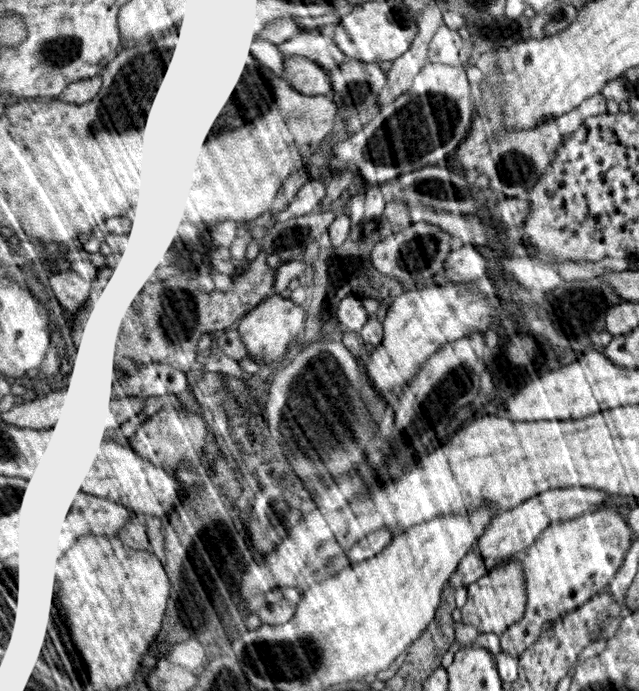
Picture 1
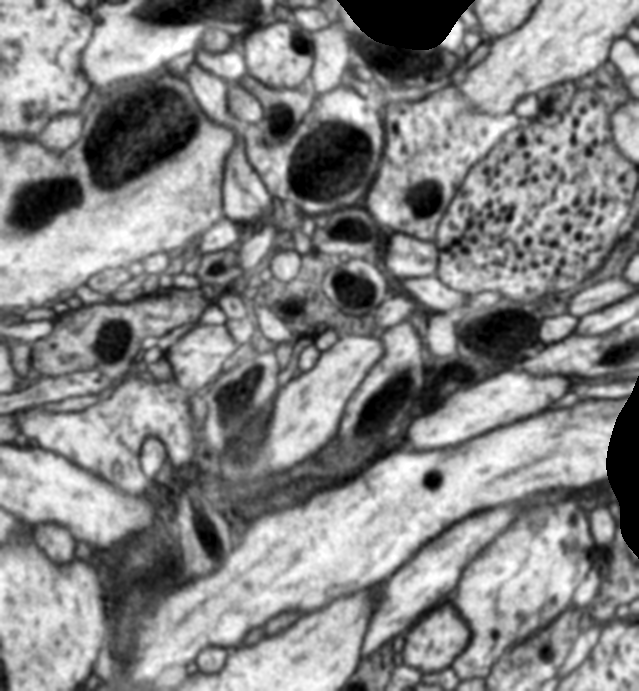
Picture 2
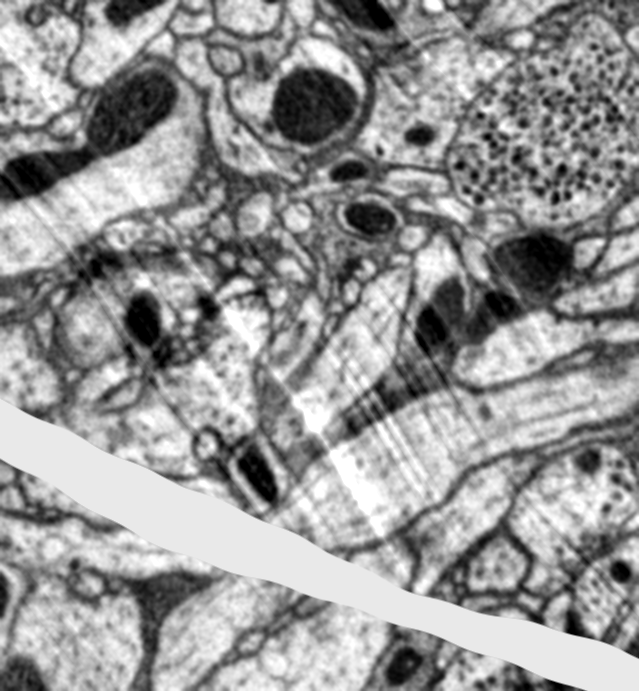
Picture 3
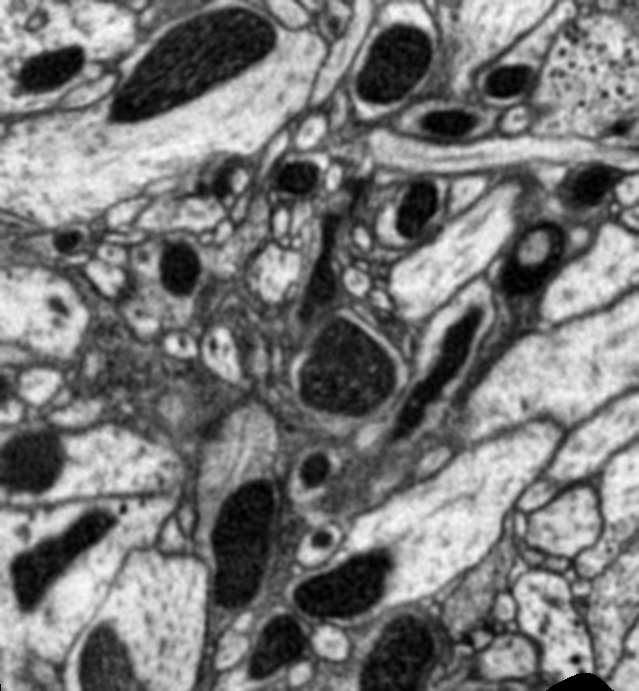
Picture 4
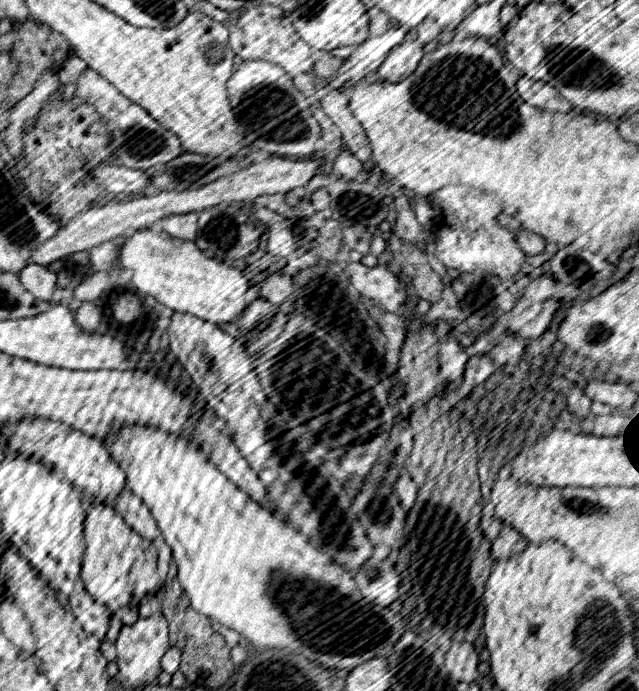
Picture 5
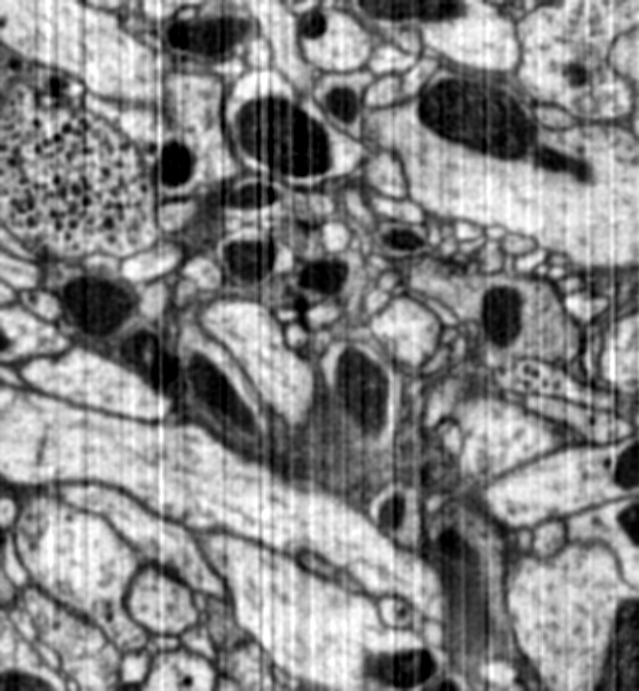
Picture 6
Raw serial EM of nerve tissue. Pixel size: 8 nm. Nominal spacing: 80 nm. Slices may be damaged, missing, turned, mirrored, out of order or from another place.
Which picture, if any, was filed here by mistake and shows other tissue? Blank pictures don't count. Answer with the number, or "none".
none

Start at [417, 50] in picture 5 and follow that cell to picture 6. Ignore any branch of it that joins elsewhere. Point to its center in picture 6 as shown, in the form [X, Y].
[385, 92]

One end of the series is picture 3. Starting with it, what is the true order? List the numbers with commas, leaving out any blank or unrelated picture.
3, 2, 6, 1, 4, 5

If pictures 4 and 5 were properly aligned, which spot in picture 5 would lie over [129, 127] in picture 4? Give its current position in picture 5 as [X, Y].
[514, 147]

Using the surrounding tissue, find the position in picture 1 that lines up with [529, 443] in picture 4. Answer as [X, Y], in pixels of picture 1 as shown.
[479, 512]

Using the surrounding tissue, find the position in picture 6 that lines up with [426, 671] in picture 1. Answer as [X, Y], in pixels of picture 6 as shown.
[239, 678]

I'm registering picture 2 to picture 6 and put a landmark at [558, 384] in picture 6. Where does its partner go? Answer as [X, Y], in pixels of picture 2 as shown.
[48, 392]

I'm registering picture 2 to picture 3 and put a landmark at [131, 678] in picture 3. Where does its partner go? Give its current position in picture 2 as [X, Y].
[94, 653]

